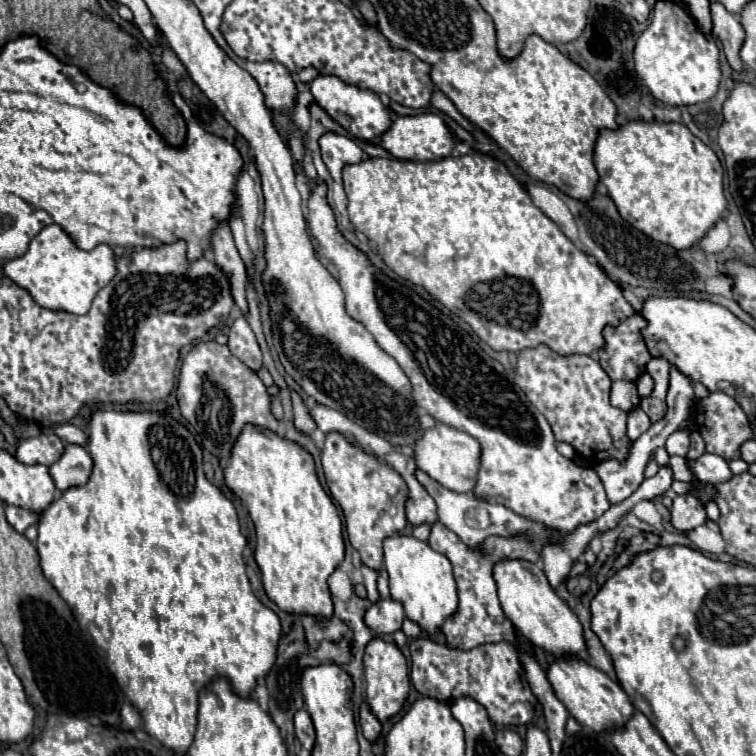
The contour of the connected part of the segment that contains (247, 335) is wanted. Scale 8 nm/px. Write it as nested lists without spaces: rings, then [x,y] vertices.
[[[244,316],[236,318],[234,324],[230,326],[230,334],[228,334],[228,348],[230,352],[240,358],[250,370],[258,372],[262,366],[262,354],[256,342],[256,336],[250,328],[250,324],[246,322]]]

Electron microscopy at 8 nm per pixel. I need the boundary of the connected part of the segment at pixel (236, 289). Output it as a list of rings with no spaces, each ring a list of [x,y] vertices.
[[[218,222],[218,226],[212,230],[210,236],[210,244],[212,244],[212,252],[214,252],[214,260],[216,264],[228,274],[230,284],[232,284],[232,296],[234,302],[242,308],[242,312],[246,312],[248,304],[246,304],[246,274],[244,274],[244,262],[234,246],[232,240],[232,232],[228,222]]]

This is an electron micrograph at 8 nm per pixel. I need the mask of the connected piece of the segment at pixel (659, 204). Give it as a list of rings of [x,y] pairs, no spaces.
[[[634,120],[626,126],[620,126],[618,130],[602,130],[594,150],[594,166],[622,218],[656,242],[668,244],[676,250],[696,246],[708,234],[708,230],[724,218],[728,210],[728,200],[722,188],[724,170],[718,156],[678,122],[648,124]]]

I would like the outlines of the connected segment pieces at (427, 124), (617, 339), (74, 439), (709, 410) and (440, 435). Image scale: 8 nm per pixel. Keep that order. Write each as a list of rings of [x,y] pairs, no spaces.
[[[428,112],[428,114],[418,114],[418,116],[396,118],[392,122],[392,126],[382,134],[380,146],[398,160],[428,162],[428,160],[440,160],[440,158],[450,156],[450,152],[454,148],[454,136],[438,114]]]
[[[632,314],[618,326],[606,326],[602,332],[606,344],[598,352],[598,360],[614,382],[636,382],[646,372],[646,364],[652,356],[646,350],[646,342],[642,342],[644,328],[646,320],[642,314]]]
[[[60,424],[52,430],[42,428],[42,432],[54,432],[58,434],[66,444],[78,444],[78,446],[86,446],[86,432],[82,432],[80,428],[72,426],[72,424]]]
[[[710,392],[706,398],[700,398],[694,406],[692,414],[704,442],[706,442],[706,452],[716,454],[724,460],[740,458],[740,444],[748,438],[752,438],[752,428],[748,424],[748,418],[744,410],[738,406],[738,402],[722,392]]]
[[[436,424],[430,430],[424,430],[414,444],[416,466],[426,472],[430,478],[440,482],[444,488],[454,492],[470,492],[478,478],[480,468],[480,444],[466,432],[450,428],[446,424]]]

